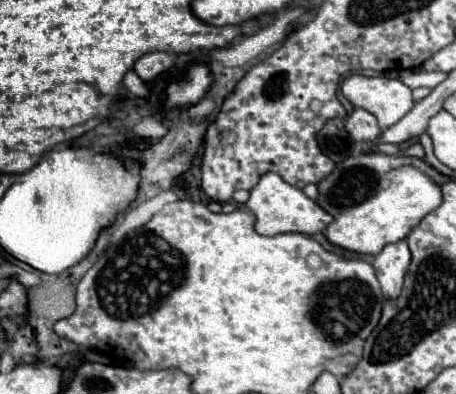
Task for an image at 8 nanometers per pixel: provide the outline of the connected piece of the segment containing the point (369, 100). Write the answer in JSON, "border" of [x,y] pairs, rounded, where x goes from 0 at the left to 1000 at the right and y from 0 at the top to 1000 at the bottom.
{"border":[[[763,193],[750,208],[750,239],[781,269],[829,299],[838,330],[868,315],[908,269],[904,228],[868,198]]]}

